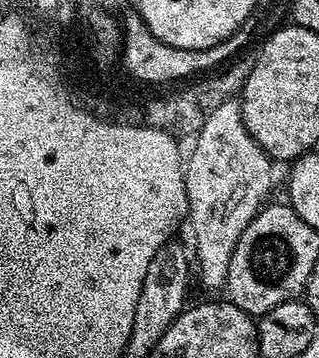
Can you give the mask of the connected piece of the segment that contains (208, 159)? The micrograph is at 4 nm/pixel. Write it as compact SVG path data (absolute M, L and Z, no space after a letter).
M233 100L231 102L223 102L218 104L218 108L214 108L214 112L210 112L208 117L204 119L204 127L201 128L200 133L195 135L194 142L196 147L192 150L192 155L187 155L186 158L186 169L184 171L184 191L188 197L188 212L186 215L187 221L192 221L192 234L196 237L196 254L194 250L194 258L200 261L200 282L208 290L220 290L225 289L228 280L228 265L230 264L230 256L234 252L234 248L238 244L238 240L242 236L244 229L249 226L253 218L260 213L262 207L265 205L268 193L272 190L272 166L274 167L273 159L268 157L268 153L256 143L255 140L250 136L250 132L246 128L244 123L244 117L240 111L239 101Z

